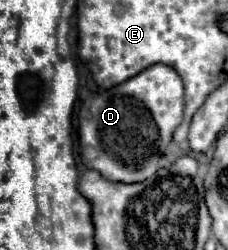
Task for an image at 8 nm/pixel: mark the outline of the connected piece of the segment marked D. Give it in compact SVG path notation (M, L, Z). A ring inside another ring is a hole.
M153 64L119 86L91 94L87 102L81 104L79 110L81 160L87 168L101 172L107 180L143 182L159 170L159 156L169 146L173 130L181 124L181 120L183 120L183 82L179 74L165 64Z

